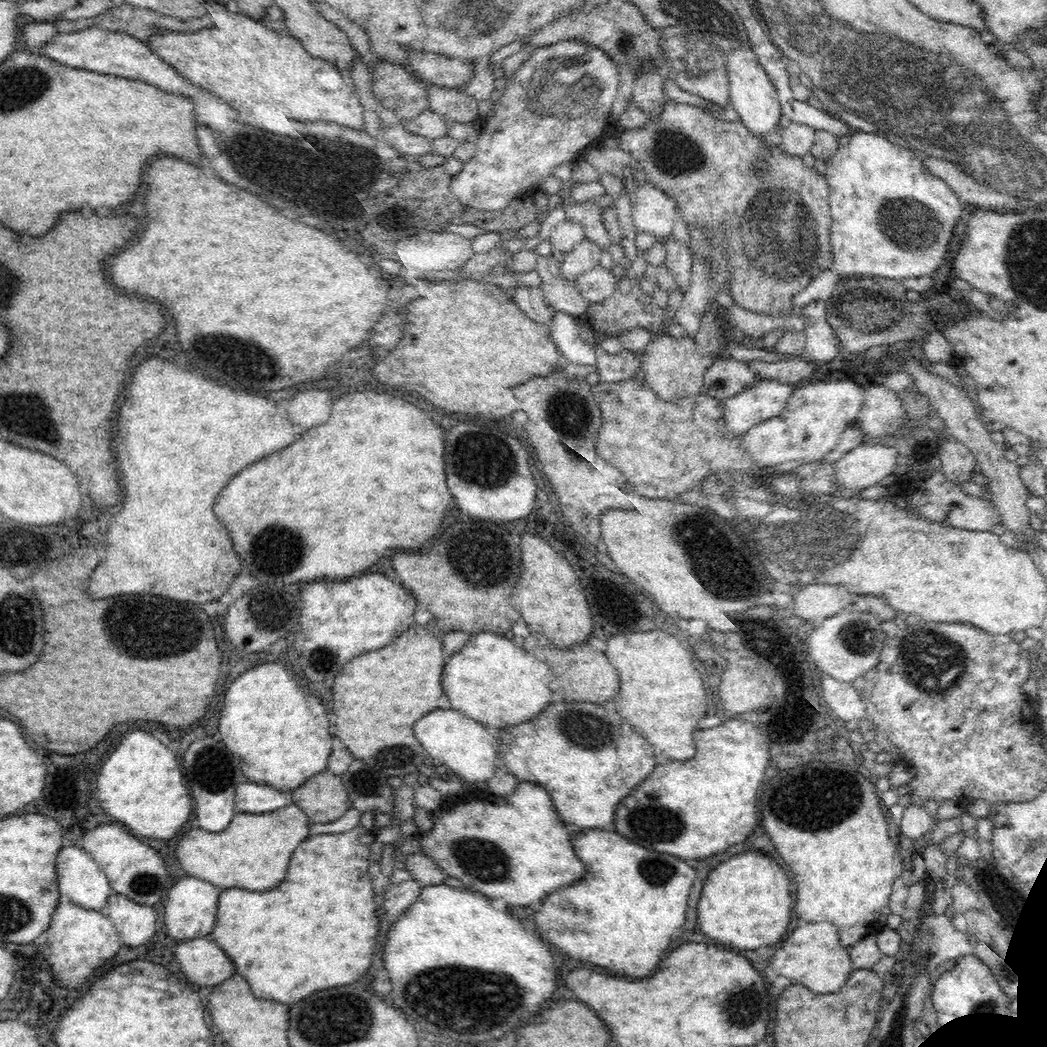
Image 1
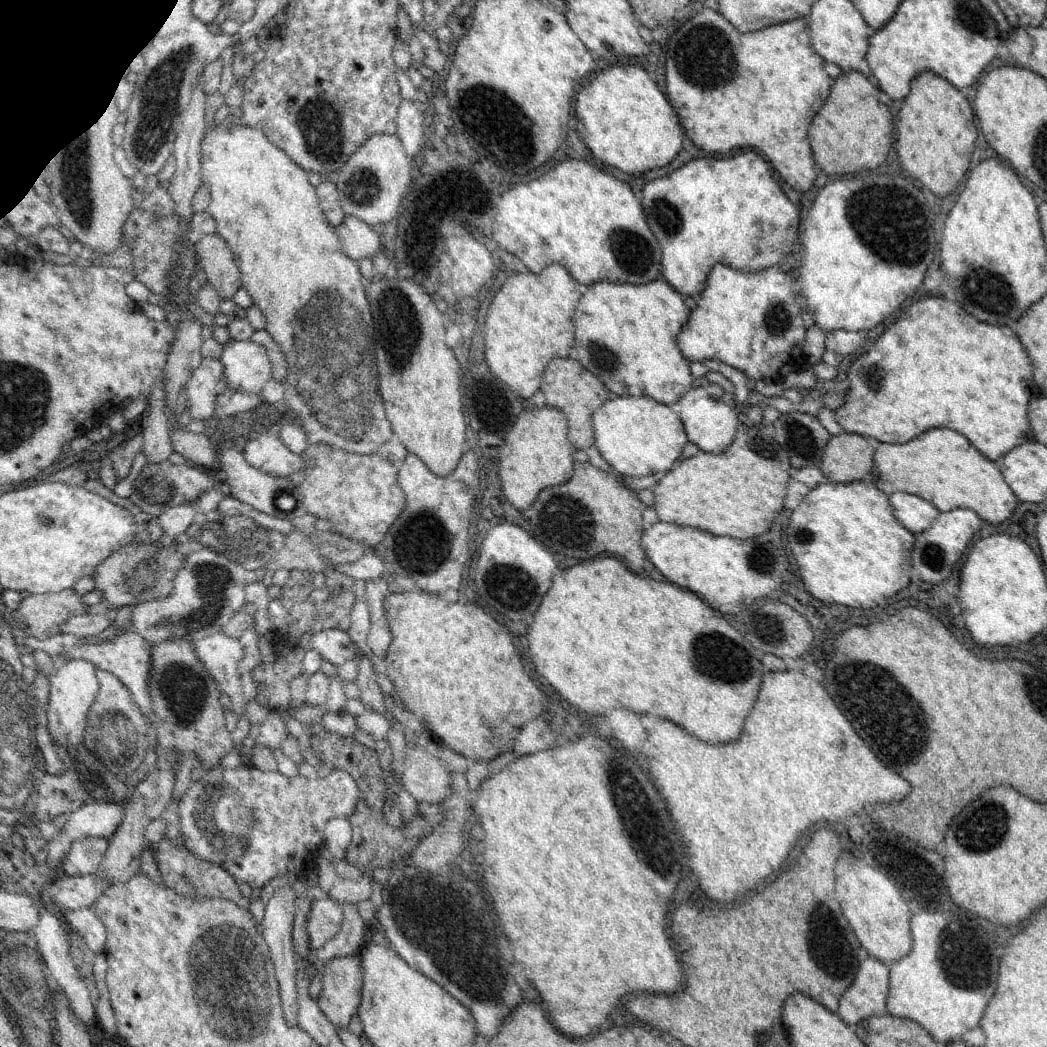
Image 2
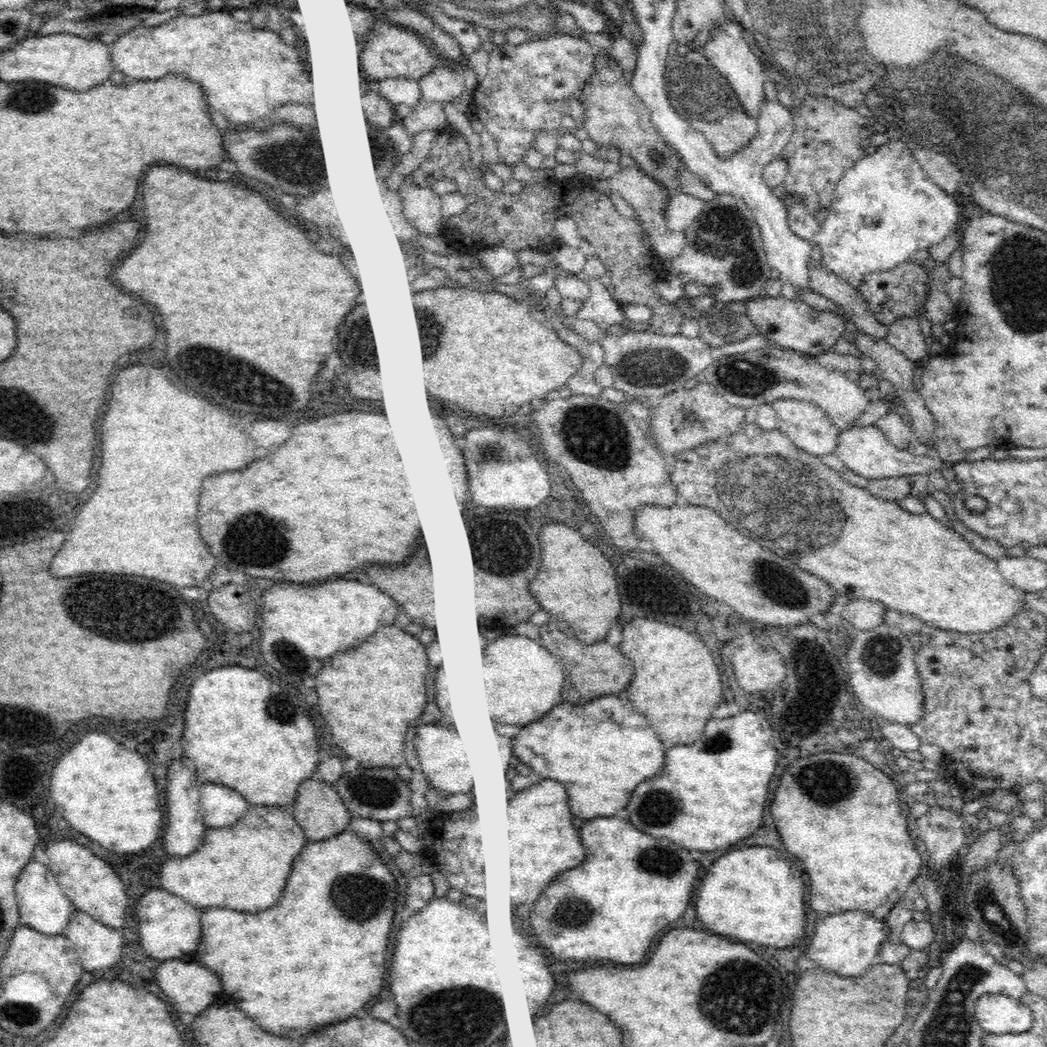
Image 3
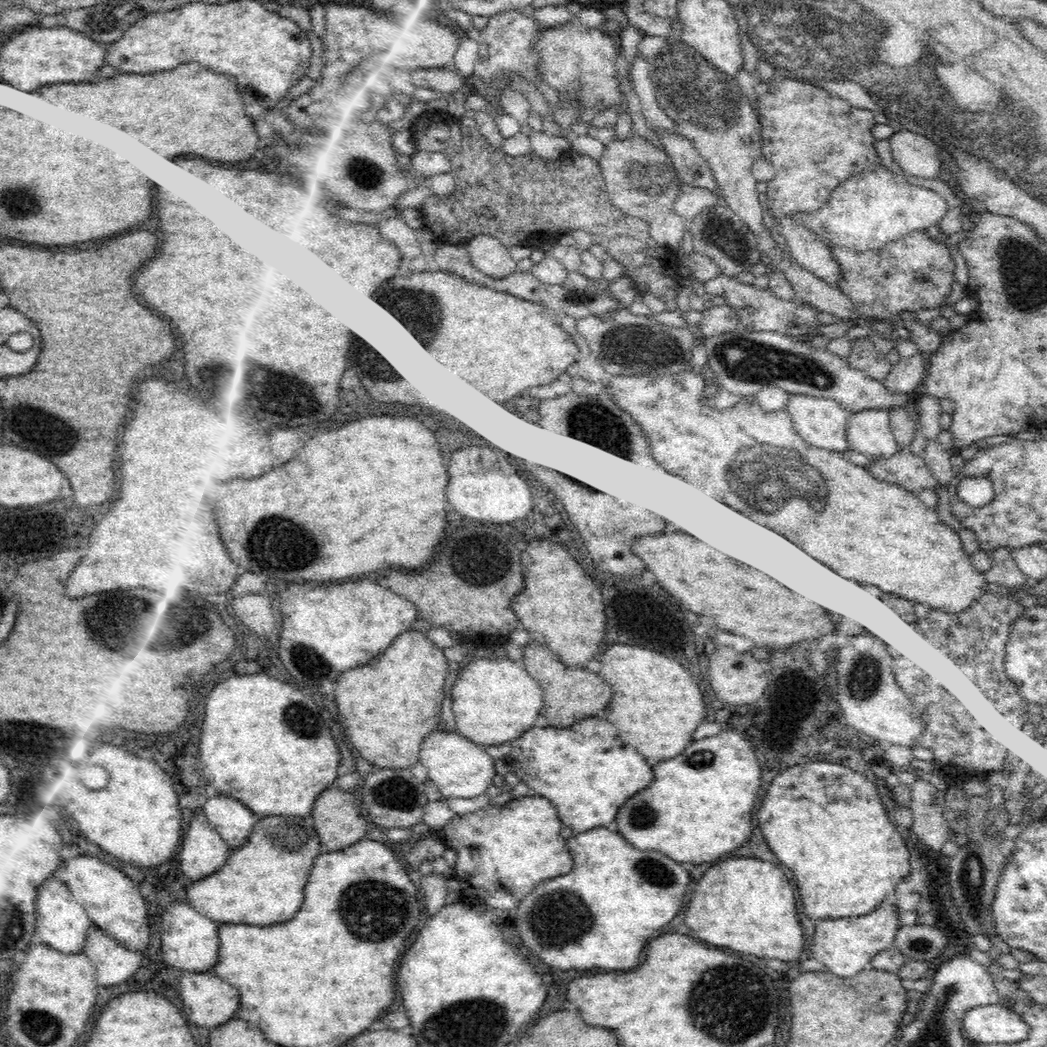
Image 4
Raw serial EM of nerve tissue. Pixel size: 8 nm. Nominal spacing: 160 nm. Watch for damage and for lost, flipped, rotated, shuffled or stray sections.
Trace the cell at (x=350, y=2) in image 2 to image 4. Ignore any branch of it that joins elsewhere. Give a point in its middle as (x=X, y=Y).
(x=960, y=659)

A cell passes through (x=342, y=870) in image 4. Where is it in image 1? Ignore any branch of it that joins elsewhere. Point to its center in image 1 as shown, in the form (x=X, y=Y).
(x=316, y=929)

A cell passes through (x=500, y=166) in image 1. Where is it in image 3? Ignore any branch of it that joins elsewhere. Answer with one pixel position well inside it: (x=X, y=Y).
(x=533, y=88)

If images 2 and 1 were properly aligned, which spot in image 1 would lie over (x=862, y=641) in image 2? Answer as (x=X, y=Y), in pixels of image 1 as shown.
(x=214, y=665)

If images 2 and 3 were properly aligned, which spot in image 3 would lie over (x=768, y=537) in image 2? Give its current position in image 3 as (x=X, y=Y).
(x=301, y=682)

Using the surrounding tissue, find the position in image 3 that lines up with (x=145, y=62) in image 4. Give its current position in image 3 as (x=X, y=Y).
(x=129, y=68)

